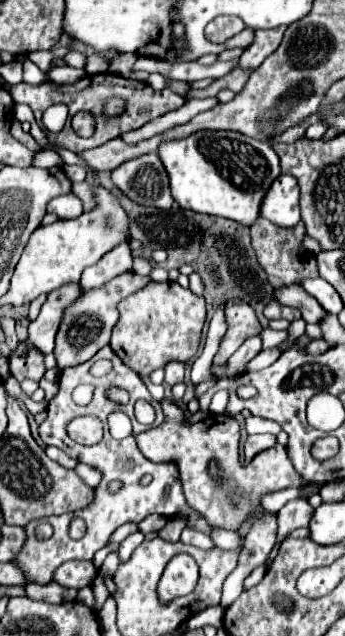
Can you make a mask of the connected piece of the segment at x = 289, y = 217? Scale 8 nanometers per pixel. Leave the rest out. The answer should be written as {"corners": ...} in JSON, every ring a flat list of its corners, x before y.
{"corners":[[281,174,275,180,261,204,261,216,281,228,293,228,301,220,299,184,293,176]]}

